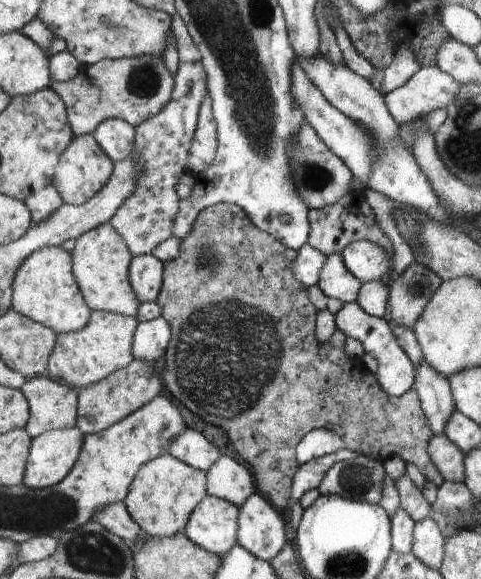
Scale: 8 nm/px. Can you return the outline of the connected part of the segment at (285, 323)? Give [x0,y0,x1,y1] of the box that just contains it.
[156,202,443,509]

